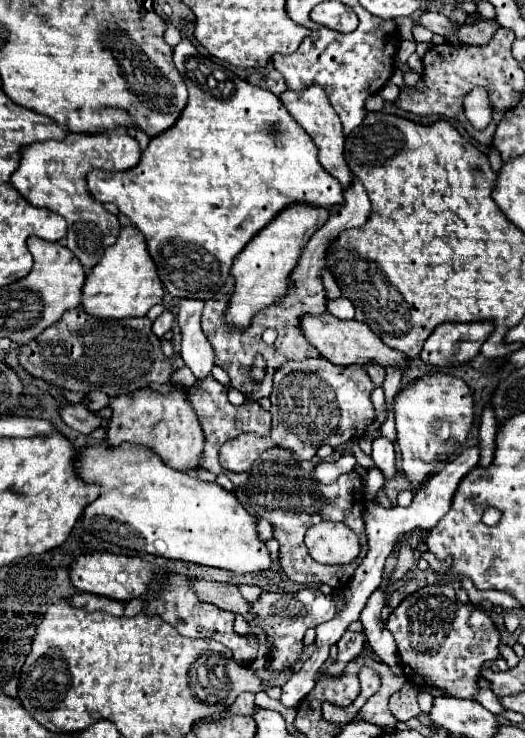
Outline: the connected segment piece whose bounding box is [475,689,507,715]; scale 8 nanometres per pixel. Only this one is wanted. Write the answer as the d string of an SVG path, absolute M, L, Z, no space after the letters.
M481 689L481 693L477 693L475 701L479 701L487 711L491 711L491 713L495 713L495 715L501 715L501 713L507 711L507 709L501 705L499 695L493 695L491 691L485 691L485 689Z

